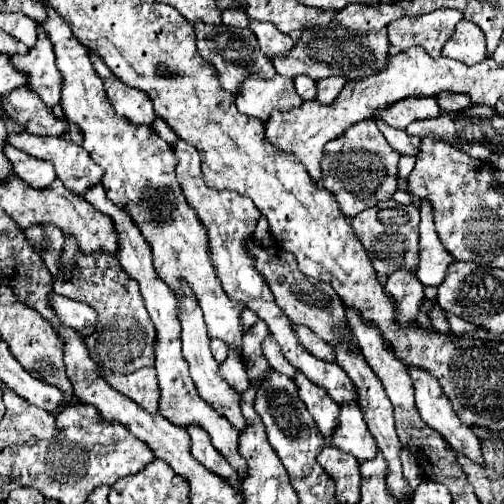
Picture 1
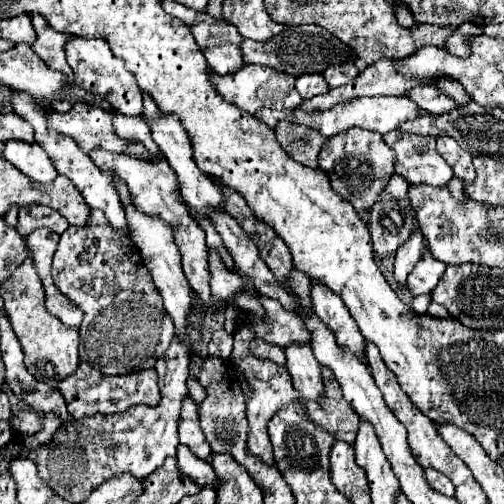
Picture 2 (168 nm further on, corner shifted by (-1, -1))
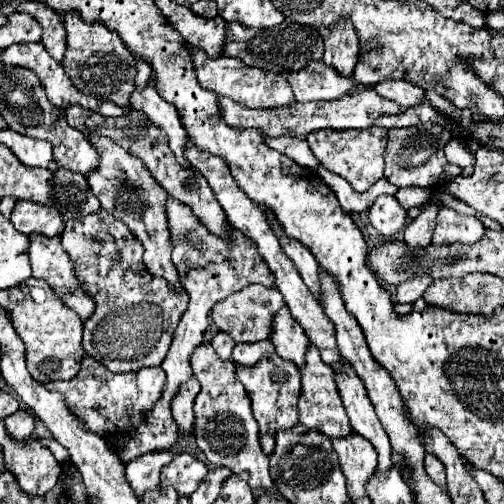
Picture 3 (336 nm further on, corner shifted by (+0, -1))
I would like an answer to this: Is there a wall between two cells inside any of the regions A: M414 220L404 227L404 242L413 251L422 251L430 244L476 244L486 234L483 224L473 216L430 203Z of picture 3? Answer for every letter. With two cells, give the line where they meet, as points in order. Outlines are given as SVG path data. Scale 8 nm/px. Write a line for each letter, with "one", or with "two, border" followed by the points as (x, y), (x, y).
A: two, border (441, 206), (435, 216), (431, 235), (432, 243)

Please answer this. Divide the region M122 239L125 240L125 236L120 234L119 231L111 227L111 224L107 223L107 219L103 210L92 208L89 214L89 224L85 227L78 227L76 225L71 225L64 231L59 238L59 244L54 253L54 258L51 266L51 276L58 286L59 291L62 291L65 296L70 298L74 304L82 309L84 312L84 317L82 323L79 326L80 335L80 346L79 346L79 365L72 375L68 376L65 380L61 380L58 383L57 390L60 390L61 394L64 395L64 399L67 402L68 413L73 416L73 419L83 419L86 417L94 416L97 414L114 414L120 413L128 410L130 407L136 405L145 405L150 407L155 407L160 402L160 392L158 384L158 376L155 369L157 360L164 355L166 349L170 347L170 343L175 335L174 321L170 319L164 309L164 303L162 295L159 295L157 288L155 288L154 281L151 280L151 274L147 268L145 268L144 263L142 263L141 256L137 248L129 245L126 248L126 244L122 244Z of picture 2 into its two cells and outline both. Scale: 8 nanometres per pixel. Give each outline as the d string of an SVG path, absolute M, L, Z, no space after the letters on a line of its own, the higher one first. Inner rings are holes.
M92 208L89 224L85 227L71 225L59 238L51 266L51 276L65 296L82 309L84 317L79 326L79 361L100 370L103 374L120 376L146 369L155 369L157 360L164 355L175 335L174 321L164 309L162 295L155 288L151 274L137 248L122 244L125 236L111 227L103 210Z
M79 361L78 368L72 375L58 383L67 402L68 413L73 419L83 419L97 414L114 414L128 410L136 405L155 407L160 402L160 392L156 369L146 369L132 374L112 376L103 374L84 361Z

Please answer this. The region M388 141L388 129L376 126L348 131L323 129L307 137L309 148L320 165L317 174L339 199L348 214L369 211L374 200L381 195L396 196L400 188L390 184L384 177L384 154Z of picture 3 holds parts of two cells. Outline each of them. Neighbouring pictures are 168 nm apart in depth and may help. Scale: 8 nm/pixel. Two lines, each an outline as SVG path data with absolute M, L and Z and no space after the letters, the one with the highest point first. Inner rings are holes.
M376 126L348 131L323 129L307 137L309 148L320 165L343 177L354 191L366 192L384 177L384 154L388 141L388 129Z
M319 165L317 168L317 174L323 183L327 184L331 190L335 191L335 195L339 199L339 204L343 207L348 214L361 214L362 212L369 211L369 207L372 206L374 200L381 195L396 196L396 192L400 188L390 184L385 177L373 184L366 192L356 192L353 187L350 186L347 181Z

